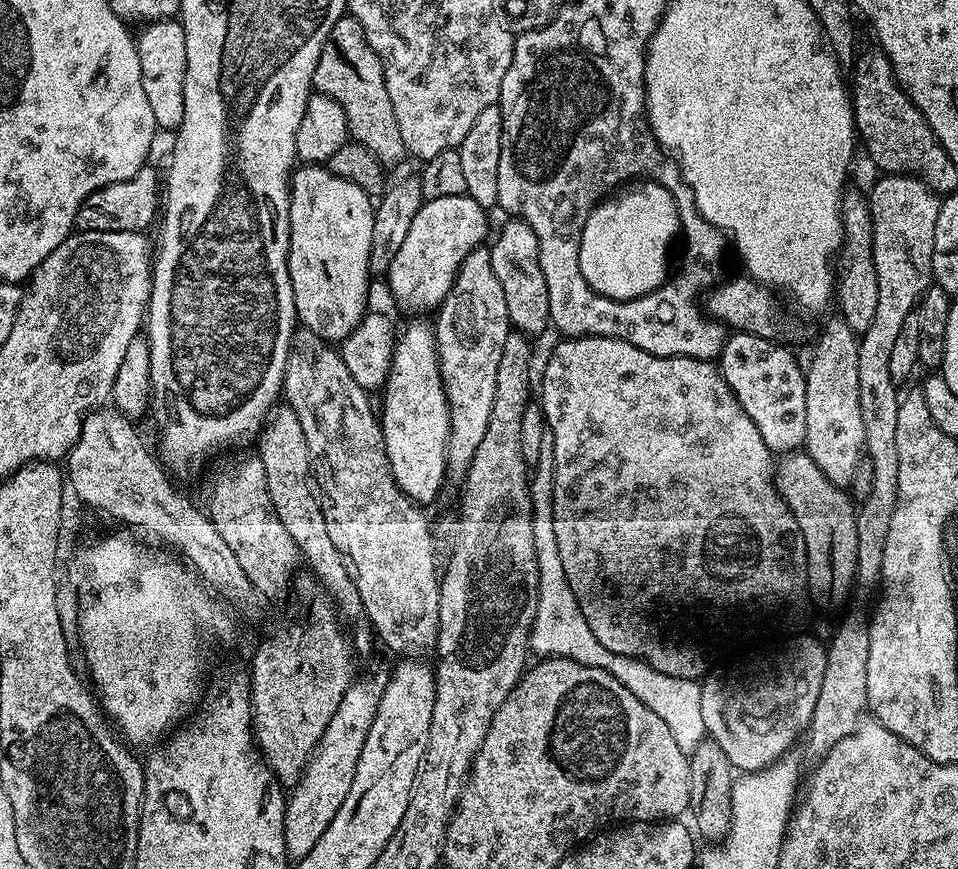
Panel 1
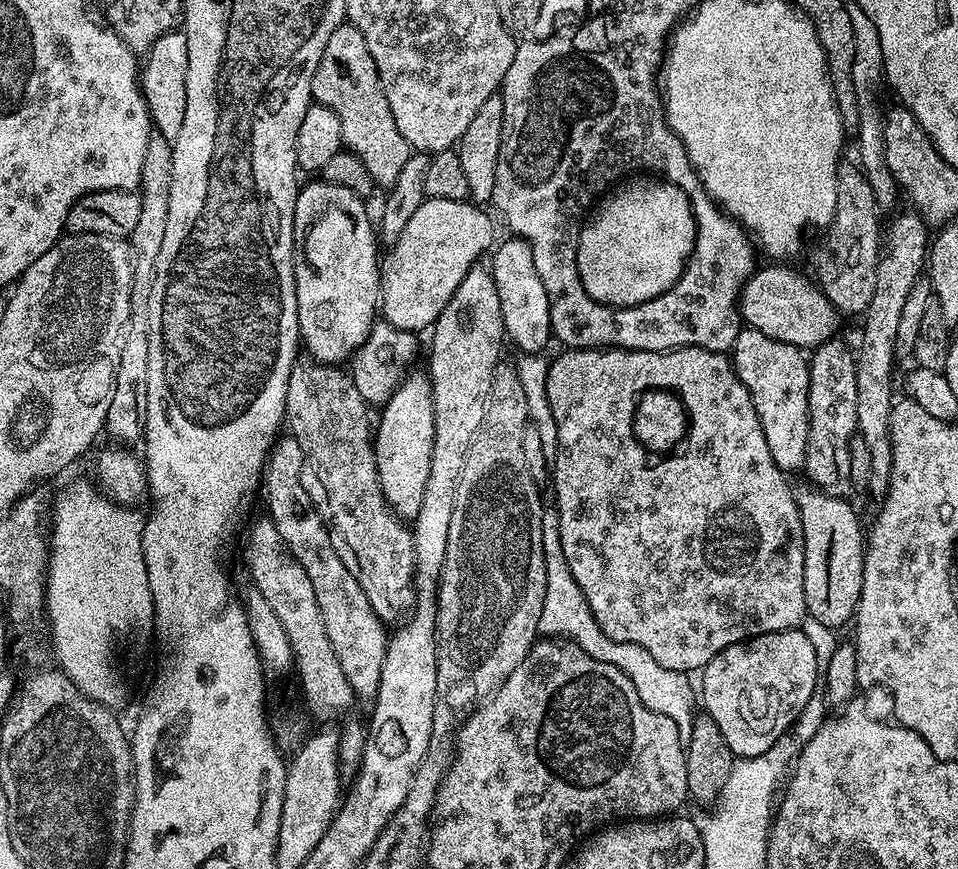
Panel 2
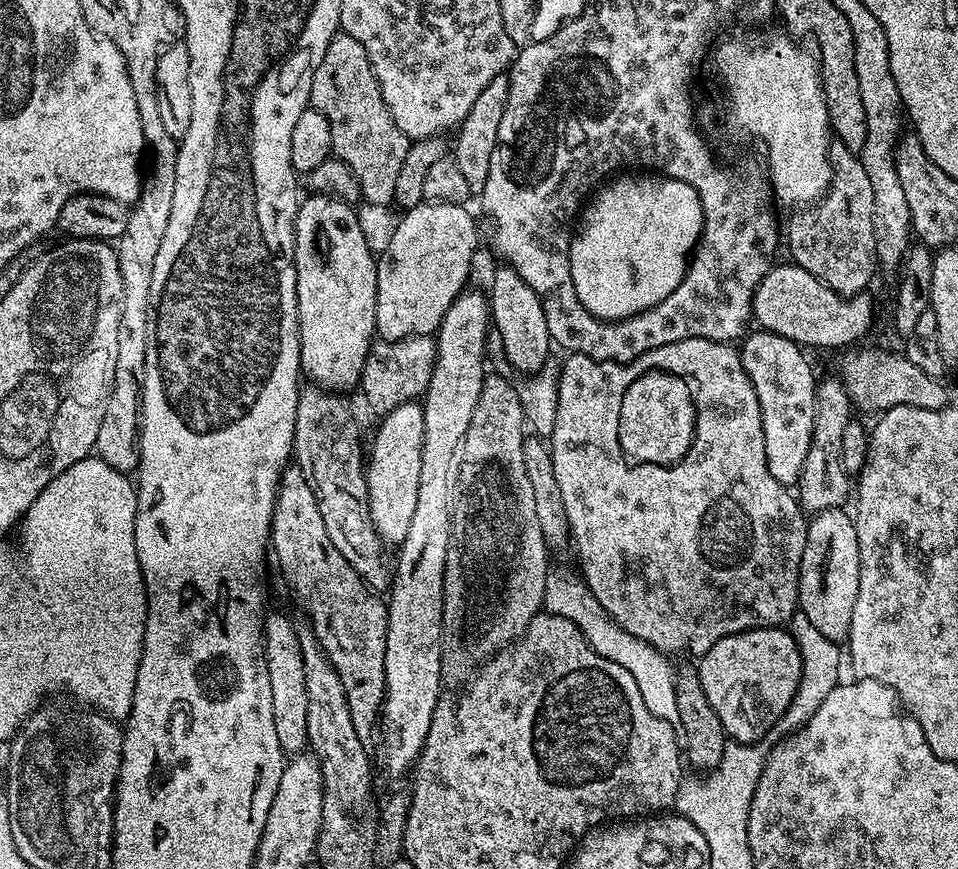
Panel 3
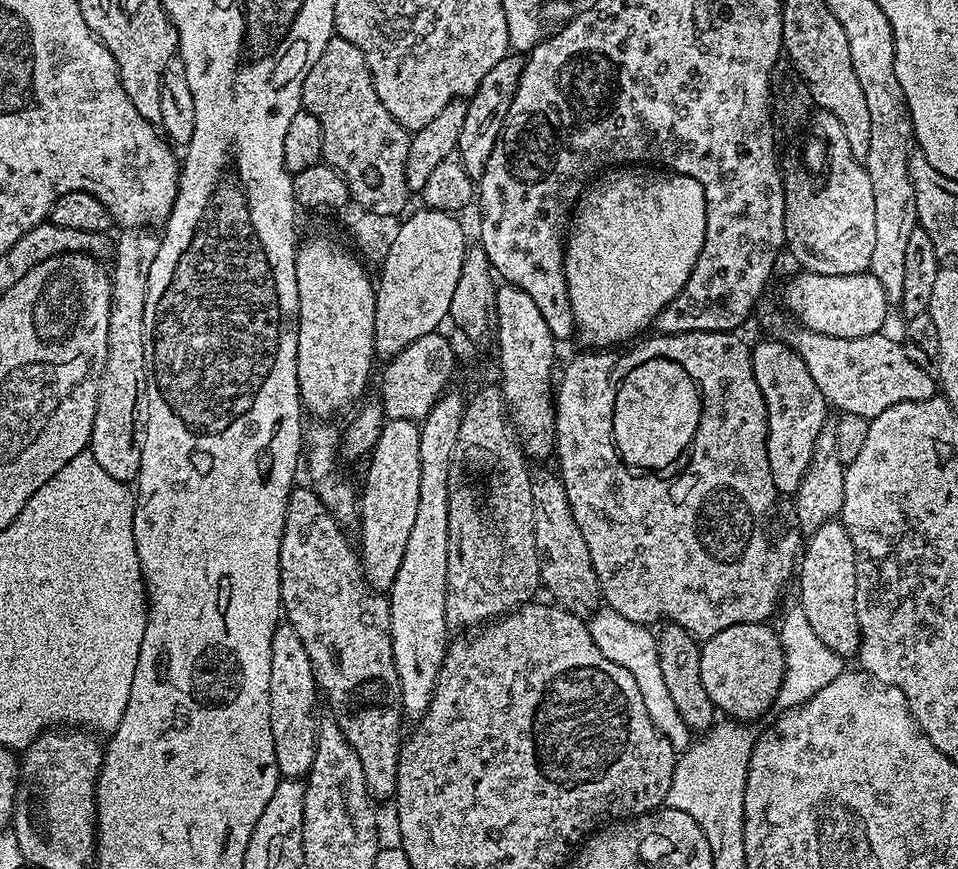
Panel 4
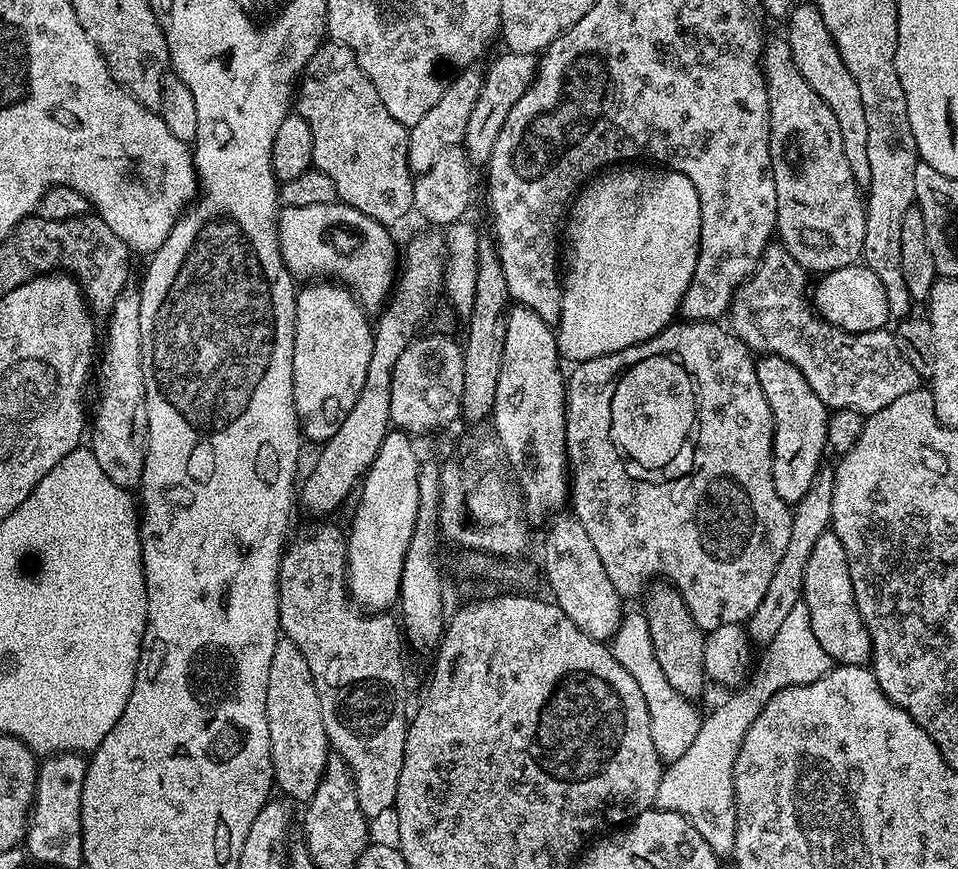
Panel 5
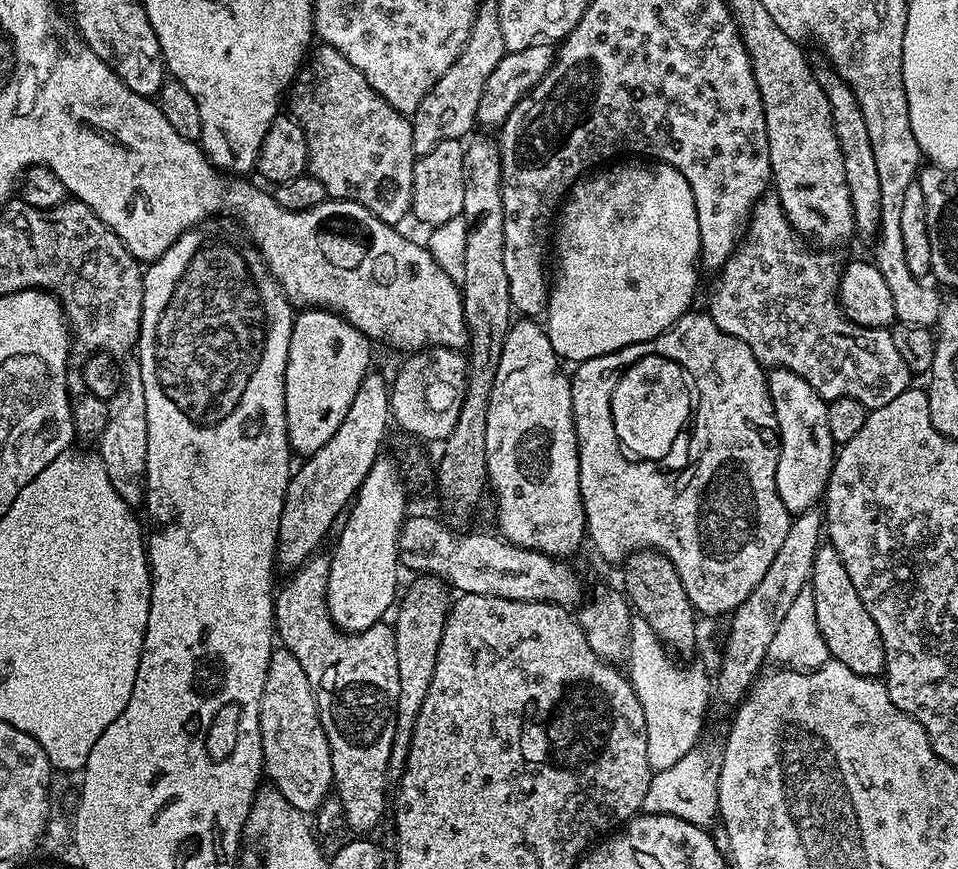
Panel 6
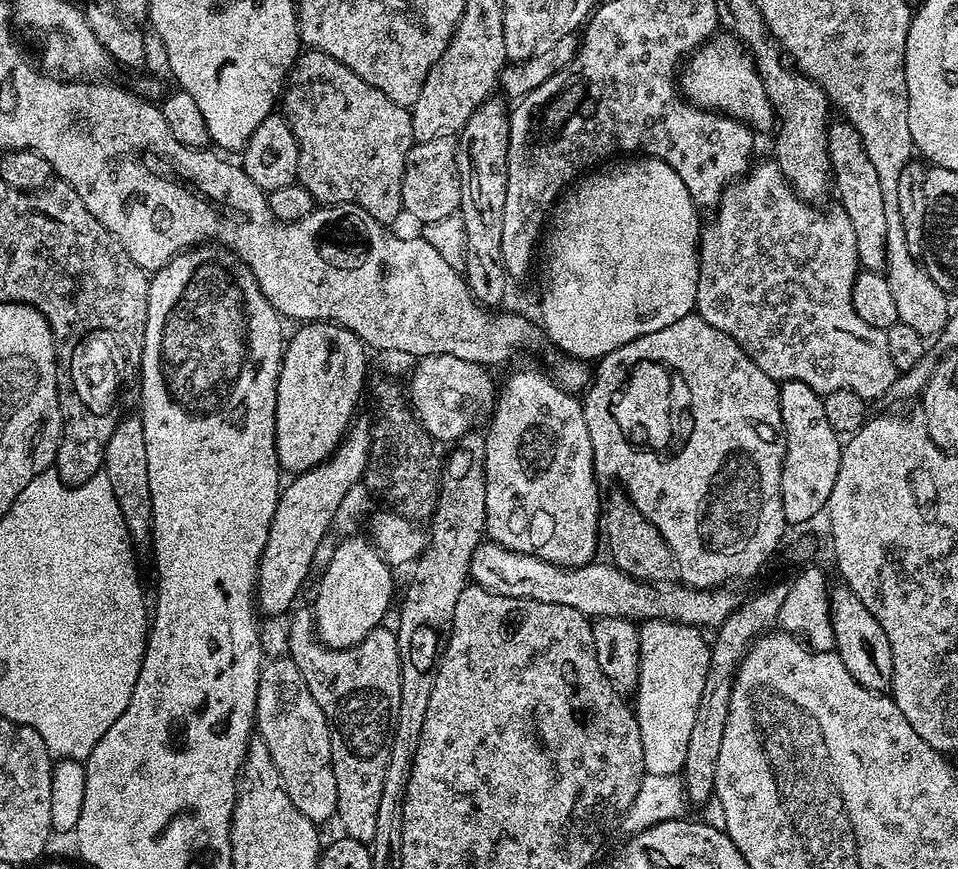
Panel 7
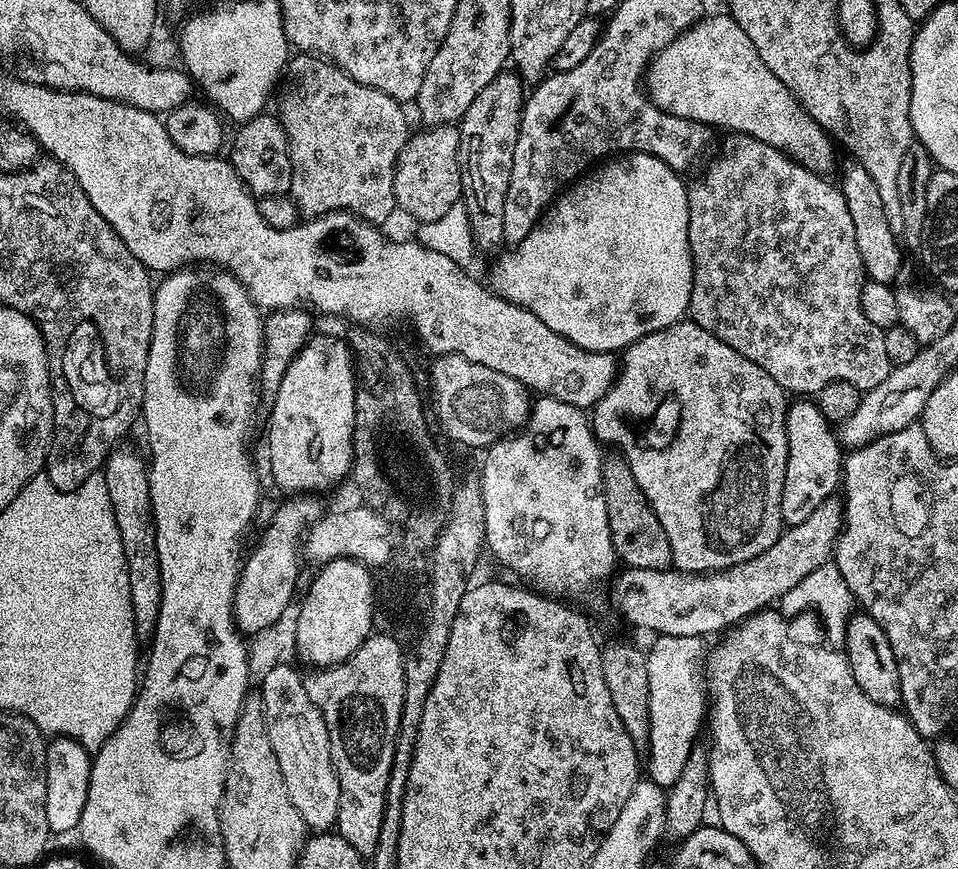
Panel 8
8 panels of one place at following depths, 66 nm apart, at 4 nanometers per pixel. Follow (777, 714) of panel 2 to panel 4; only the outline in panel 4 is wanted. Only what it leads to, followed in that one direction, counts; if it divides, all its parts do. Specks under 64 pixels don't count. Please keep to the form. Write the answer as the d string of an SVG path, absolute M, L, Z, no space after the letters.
M771 623L763 624L739 624L738 626L726 626L726 630L718 630L718 634L714 634L709 640L700 644L700 657L702 658L702 686L706 686L706 694L710 694L710 702L712 707L719 710L725 717L731 718L737 722L752 722L748 720L756 720L780 695L780 684L784 681L784 651L782 650L782 642L780 641L779 631L775 627L771 628Z

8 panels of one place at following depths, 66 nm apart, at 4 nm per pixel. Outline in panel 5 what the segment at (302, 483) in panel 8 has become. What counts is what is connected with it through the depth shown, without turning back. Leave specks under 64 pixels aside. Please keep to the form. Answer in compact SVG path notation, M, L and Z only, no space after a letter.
M308 282L296 293L296 333L294 334L294 410L300 420L300 431L303 439L323 442L332 437L338 430L338 426L346 418L346 414L358 402L358 390L362 390L362 382L366 382L366 366L370 366L370 354L372 353L373 325L370 323L369 313L361 308L359 301L348 288L338 282Z

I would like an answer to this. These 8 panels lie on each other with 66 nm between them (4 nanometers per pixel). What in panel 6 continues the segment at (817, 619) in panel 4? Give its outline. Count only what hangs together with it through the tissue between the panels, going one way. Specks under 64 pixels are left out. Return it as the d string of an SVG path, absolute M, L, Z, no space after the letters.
M831 546L818 548L814 554L810 587L814 594L814 614L818 614L818 630L826 642L829 657L842 662L842 666L850 666L854 674L879 677L884 670L882 638L878 626L874 626L874 618L870 618L866 606L862 606L862 598L858 598L858 590L854 590L854 582L850 582L850 574L846 574L838 550Z

